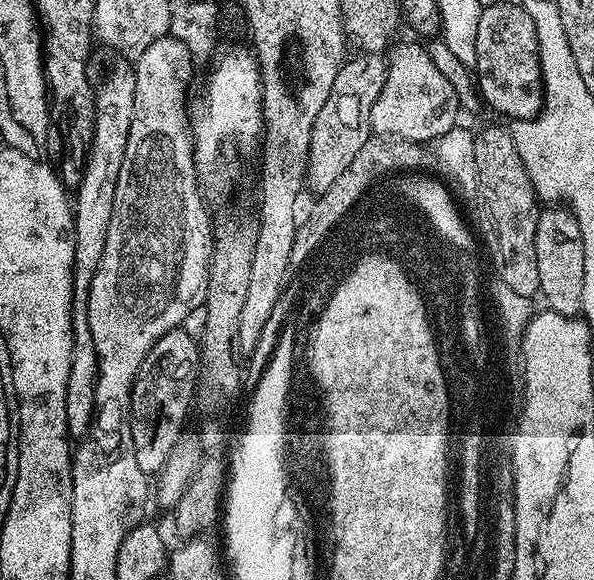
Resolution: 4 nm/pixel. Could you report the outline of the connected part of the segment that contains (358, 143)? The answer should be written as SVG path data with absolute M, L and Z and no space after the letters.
M355 53L343 61L332 84L332 92L328 92L328 100L324 100L324 108L320 108L316 124L312 124L310 155L306 161L304 178L309 185L311 182L315 186L315 191L326 190L348 168L356 152L372 138L370 113L385 79L386 58L382 54Z

